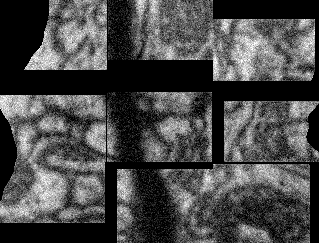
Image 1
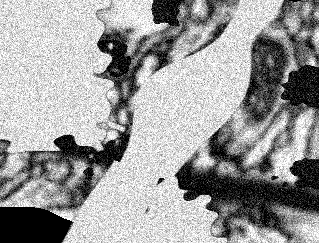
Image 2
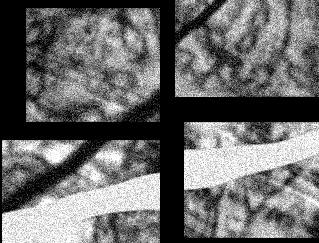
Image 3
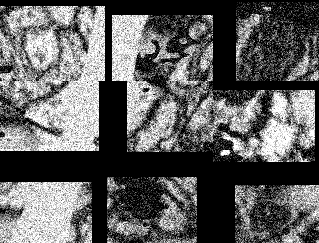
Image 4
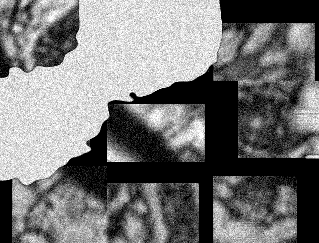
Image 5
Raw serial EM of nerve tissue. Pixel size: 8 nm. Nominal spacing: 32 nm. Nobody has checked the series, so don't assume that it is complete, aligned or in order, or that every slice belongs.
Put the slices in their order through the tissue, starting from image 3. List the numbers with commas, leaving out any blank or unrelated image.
3, 2, 1, 4, 5

